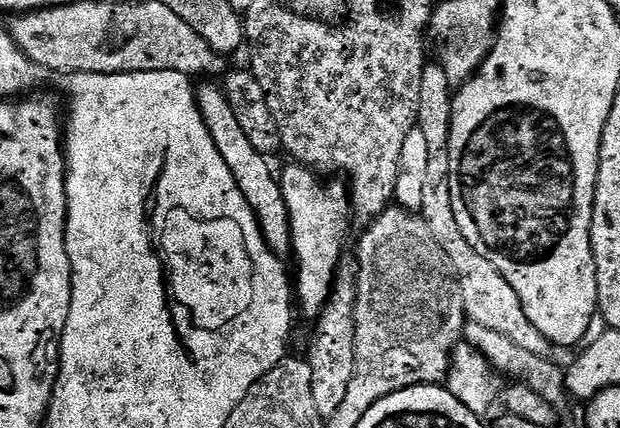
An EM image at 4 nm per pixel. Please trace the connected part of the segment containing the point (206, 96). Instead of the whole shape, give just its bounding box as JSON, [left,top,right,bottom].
[196,81,293,257]

